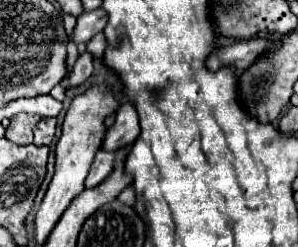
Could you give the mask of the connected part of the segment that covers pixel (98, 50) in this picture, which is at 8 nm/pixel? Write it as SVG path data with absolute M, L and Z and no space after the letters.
M98 33L90 43L88 43L88 51L94 55L94 57L102 57L104 53L104 47L106 47L106 41L104 41L104 33Z

